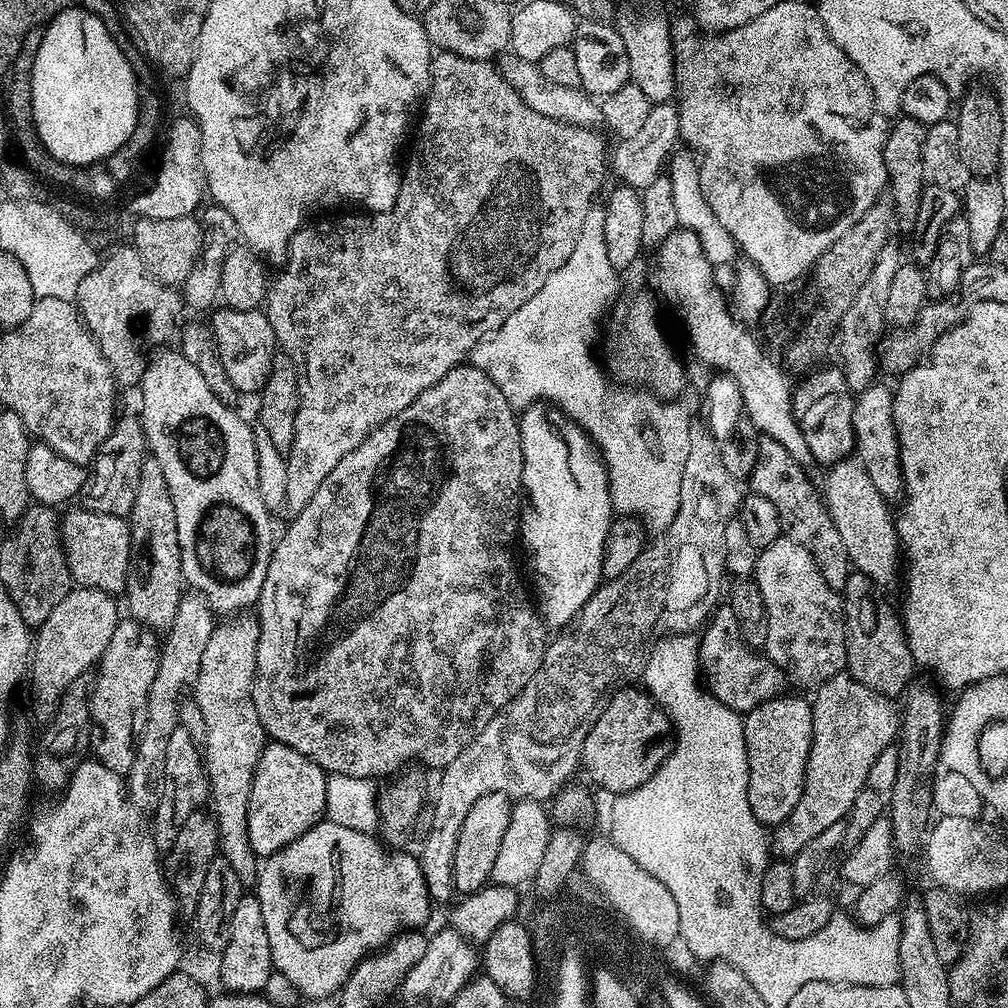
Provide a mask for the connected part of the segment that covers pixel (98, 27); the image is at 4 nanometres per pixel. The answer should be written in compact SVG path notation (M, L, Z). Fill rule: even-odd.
M65 8L49 20L32 59L32 113L40 143L58 162L83 169L83 164L107 161L130 138L136 124L139 93L134 70L110 30L85 8Z

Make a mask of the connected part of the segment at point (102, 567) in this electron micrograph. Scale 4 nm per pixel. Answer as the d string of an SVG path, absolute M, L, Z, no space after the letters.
M76 506L73 512L63 513L60 540L64 544L73 585L113 594L125 591L130 565L134 560L132 532L125 517L89 512L83 506Z

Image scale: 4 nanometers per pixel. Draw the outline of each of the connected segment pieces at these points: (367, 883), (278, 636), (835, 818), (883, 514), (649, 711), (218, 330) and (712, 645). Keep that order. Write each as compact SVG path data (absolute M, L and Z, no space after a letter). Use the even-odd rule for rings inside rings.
M325 818L259 865L254 894L262 906L262 922L266 922L270 938L272 967L290 978L301 997L324 1000L335 992L337 995L365 956L405 930L423 929L434 909L419 859L404 852L408 850L389 850L376 838Z
M465 362L459 364L454 370L450 370L450 374L446 374L446 378L442 378L434 386L430 386L430 390L422 390L422 394L418 394L418 398L414 398L414 402L410 402L410 406L406 406L406 410L402 410L394 418L390 418L382 426L375 428L363 442L354 446L354 450L350 450L350 454L346 454L340 459L338 466L334 466L334 470L330 470L330 474L326 474L322 486L318 486L318 490L314 490L314 498L310 498L310 502L306 502L302 511L291 517L292 525L285 530L281 540L279 537L275 541L270 566L266 566L266 582L262 582L260 591L258 601L260 633L258 634L256 677L252 683L252 693L254 694L254 710L258 710L258 722L262 722L265 737L269 741L282 746L290 746L290 750L310 758L317 766L334 776L346 774L350 778L362 778L363 780L377 778L376 776L389 775L388 777L391 777L393 774L399 773L401 771L399 768L403 764L410 763L411 760L417 760L418 763L425 764L428 768L442 770L450 762L454 762L454 758L458 758L458 754L462 754L464 747L480 733L486 726L486 722L490 722L490 718L497 716L510 701L520 695L526 682L530 682L530 678L538 670L546 647L546 639L544 640L546 625L540 618L525 581L524 584L520 581L520 572L516 569L516 556L512 553L512 543L517 543L518 540L518 521L522 511L523 465L522 438L517 413L510 406L510 402L506 402L502 390L498 390L498 386L494 386L494 382L486 373L475 368L470 362Z
M841 674L830 678L825 684L815 689L811 697L812 705L812 745L808 755L808 765L804 771L804 793L798 798L798 806L790 810L790 818L775 825L770 832L770 848L777 857L791 858L806 846L806 842L818 838L822 830L841 823L847 817L850 806L854 806L854 798L868 783L870 768L882 750L894 744L900 731L901 713L892 704L889 697L875 692L870 686L858 682L854 677Z
M849 458L839 460L827 469L828 477L822 483L824 504L828 507L830 518L846 545L848 560L855 571L869 576L877 586L892 584L896 575L902 572L902 549L900 535L896 532L894 512L889 501L870 482L870 474L862 467L859 460Z
M636 686L621 688L608 699L608 705L602 710L598 722L594 722L590 734L586 734L586 742L582 746L580 763L583 771L588 771L589 778L598 787L612 792L611 794L629 792L648 781L654 771L652 759L656 756L656 743L670 732L670 721L663 708L648 695L647 691L637 688Z
M220 306L211 316L210 327L222 358L222 370L226 370L226 378L230 378L237 393L259 393L272 369L272 360L278 355L276 335L267 315L260 310L234 310Z
M727 606L713 611L698 636L696 649L698 667L709 692L718 702L730 706L730 710L746 714L762 702L783 696L789 691L790 681L784 671L769 660L763 651L752 648L739 633L737 619ZM704 632L704 633L703 633Z

